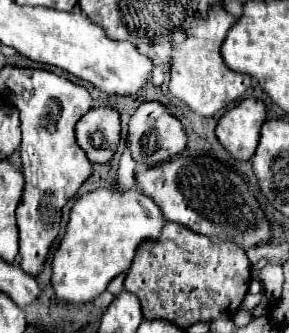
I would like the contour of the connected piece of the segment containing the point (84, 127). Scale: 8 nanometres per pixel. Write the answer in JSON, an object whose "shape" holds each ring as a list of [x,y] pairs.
{"shape":[[[112,107],[90,109],[76,125],[78,145],[92,163],[108,163],[120,143],[120,115]]]}

